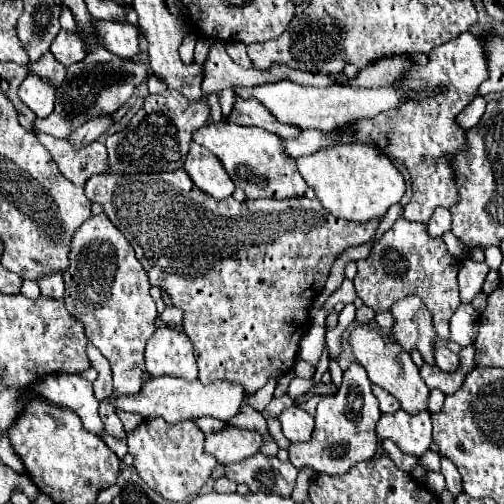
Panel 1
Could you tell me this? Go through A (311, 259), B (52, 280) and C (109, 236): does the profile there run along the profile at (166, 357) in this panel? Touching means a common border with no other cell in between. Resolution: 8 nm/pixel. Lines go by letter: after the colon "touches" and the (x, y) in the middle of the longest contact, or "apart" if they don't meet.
A: touches (193, 350)
B: apart
C: touches (144, 349)

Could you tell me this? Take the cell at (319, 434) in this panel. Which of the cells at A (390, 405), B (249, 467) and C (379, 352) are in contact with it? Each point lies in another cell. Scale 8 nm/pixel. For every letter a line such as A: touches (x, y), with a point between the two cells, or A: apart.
A: touches (377, 399)
B: touches (293, 465)
C: touches (365, 371)

